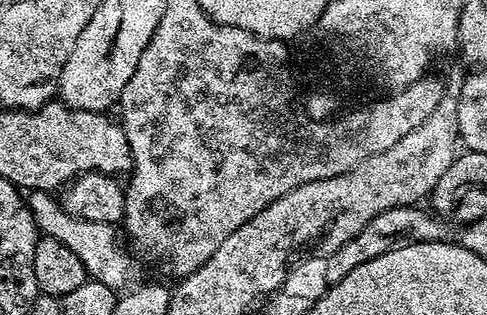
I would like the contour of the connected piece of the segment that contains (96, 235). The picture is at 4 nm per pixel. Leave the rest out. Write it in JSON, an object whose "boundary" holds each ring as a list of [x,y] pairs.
{"boundary":[[[30,191],[27,203],[33,215],[33,221],[37,223],[38,233],[55,238],[59,242],[63,242],[63,246],[74,251],[79,257],[79,262],[83,262],[86,273],[92,279],[114,290],[126,287],[124,284],[133,276],[134,257],[124,243],[121,245],[117,241],[118,229],[114,225],[87,222],[87,218],[75,218],[61,205],[60,199],[53,192]]]}

